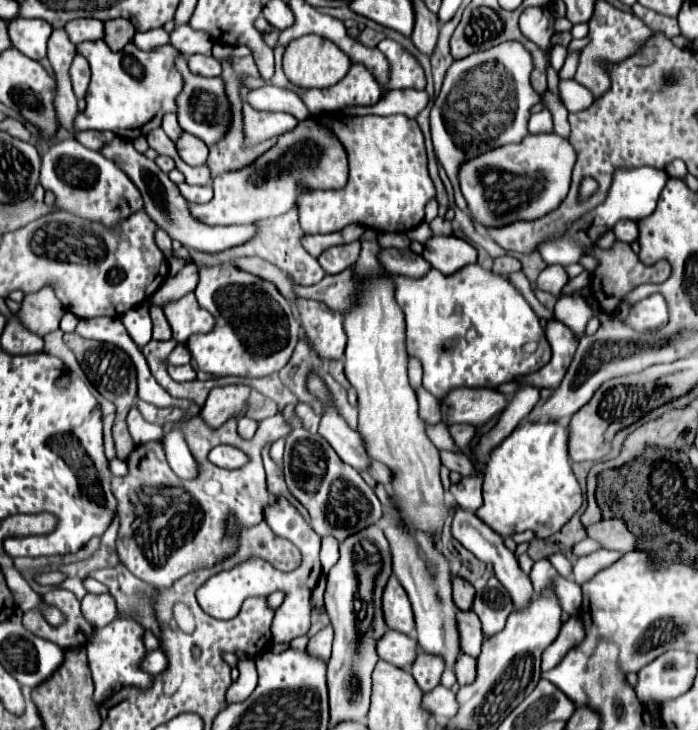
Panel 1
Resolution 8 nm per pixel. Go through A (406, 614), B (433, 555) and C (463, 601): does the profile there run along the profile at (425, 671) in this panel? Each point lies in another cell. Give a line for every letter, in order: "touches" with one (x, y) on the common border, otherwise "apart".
A: apart
B: touches (434, 654)
C: apart

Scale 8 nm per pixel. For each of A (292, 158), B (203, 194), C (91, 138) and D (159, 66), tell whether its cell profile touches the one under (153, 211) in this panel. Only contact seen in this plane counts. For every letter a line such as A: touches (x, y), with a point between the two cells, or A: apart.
A: touches (213, 225)
B: touches (182, 195)
C: touches (106, 143)
D: touches (124, 137)

